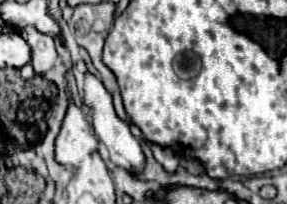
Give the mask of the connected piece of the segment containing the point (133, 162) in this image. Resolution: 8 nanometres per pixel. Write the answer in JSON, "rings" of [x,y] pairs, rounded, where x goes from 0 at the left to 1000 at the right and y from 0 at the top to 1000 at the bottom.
{"rings":[[[300,363],[300,392],[293,392],[293,510],[321,539],[321,618],[328,618],[328,647],[341,667],[341,686],[369,716],[376,735],[376,775],[397,814],[411,824],[432,824],[439,843],[488,843],[509,804],[509,765],[495,745],[495,716],[481,696],[481,676],[460,667],[453,647],[453,618],[439,618],[397,549],[397,520],[390,520],[390,471],[369,451],[369,431],[355,422],[355,402],[341,392],[341,373],[328,363]]]}

